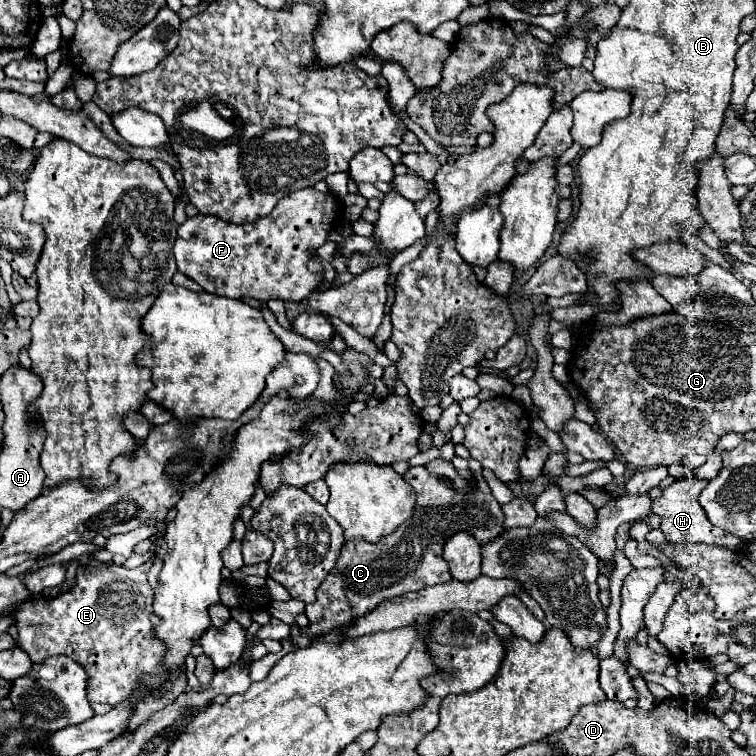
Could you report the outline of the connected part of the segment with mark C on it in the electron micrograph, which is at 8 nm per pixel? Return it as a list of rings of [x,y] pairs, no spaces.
[[[425,466],[409,468],[403,478],[413,486],[417,494],[415,516],[403,524],[403,528],[397,528],[391,536],[379,540],[379,544],[367,544],[363,540],[345,542],[335,568],[317,590],[317,600],[305,606],[309,626],[301,630],[303,636],[315,638],[323,632],[331,632],[359,616],[365,616],[383,600],[451,580],[451,576],[443,572],[441,550],[443,542],[453,532],[469,530],[481,544],[503,532],[501,506],[493,498],[485,480],[479,482],[477,492],[463,494],[439,482],[439,476],[427,472]]]

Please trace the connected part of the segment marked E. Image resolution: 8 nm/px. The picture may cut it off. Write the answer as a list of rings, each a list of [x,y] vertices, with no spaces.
[[[91,560],[87,566],[77,570],[77,582],[69,592],[59,594],[57,598],[33,598],[15,608],[15,626],[19,630],[17,646],[29,654],[33,664],[41,664],[47,656],[69,656],[79,662],[89,680],[87,680],[87,698],[91,702],[103,702],[117,706],[127,700],[129,692],[137,686],[137,680],[143,680],[147,686],[157,686],[165,680],[165,670],[161,666],[161,656],[165,652],[163,644],[151,636],[151,616],[153,616],[153,588],[147,582],[149,566],[143,564],[135,570],[115,564],[99,564]]]

